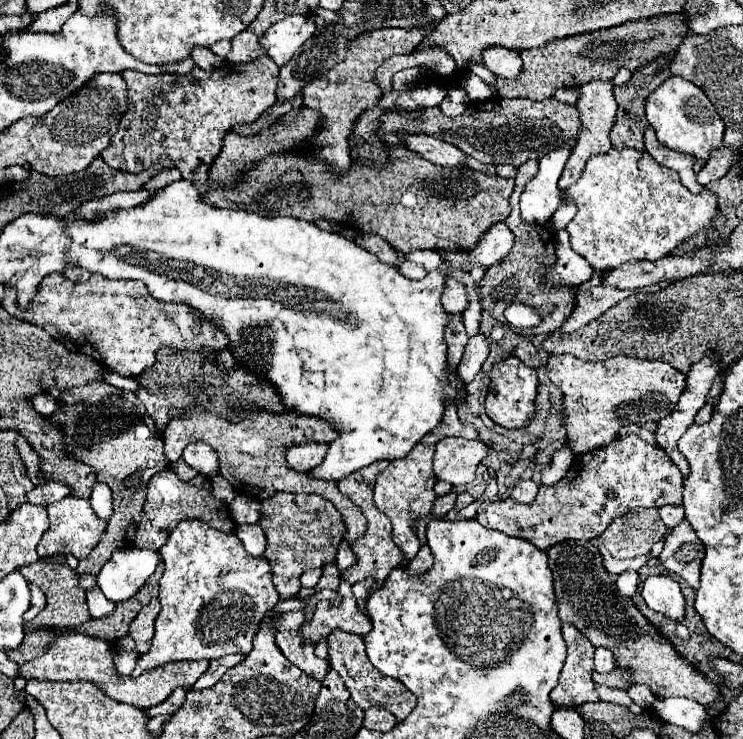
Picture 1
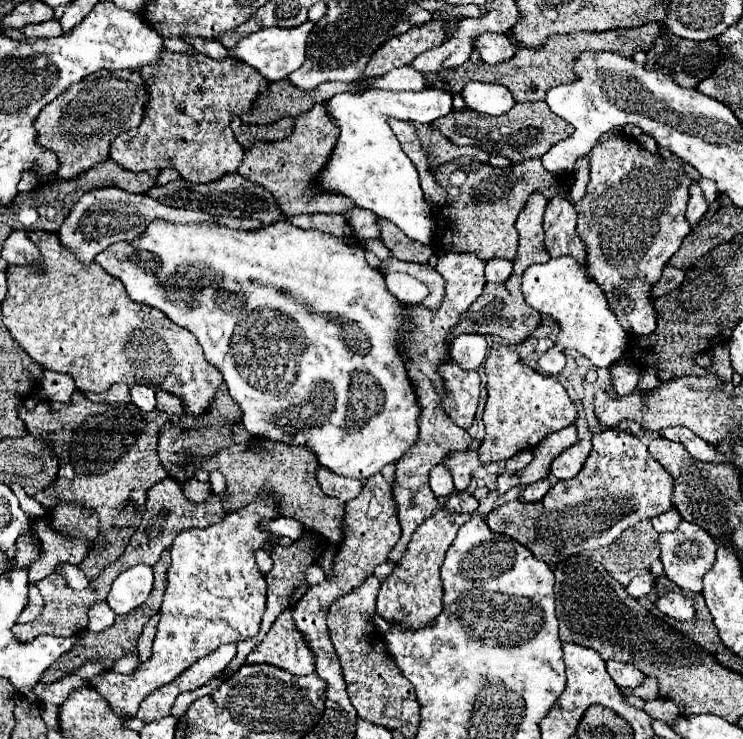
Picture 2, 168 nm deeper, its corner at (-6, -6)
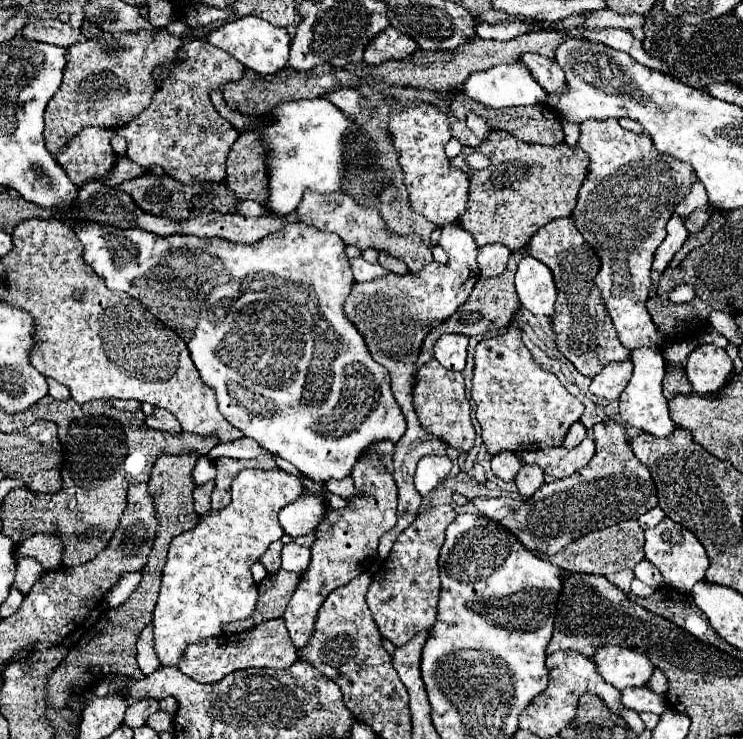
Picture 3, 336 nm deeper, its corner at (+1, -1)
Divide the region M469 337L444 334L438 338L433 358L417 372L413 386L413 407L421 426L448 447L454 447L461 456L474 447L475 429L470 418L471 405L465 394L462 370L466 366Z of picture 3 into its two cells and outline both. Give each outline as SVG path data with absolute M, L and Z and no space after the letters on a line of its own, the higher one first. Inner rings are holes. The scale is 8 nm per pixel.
M444 334L438 338L433 358L449 371L461 372L466 366L469 337L461 334Z
M432 358L429 363L426 363L417 372L417 377L414 378L413 386L413 407L420 421L421 426L434 437L441 439L448 447L454 447L461 456L468 454L468 451L474 447L475 429L470 418L471 405L465 394L465 380L462 372L449 371L442 367L436 359Z

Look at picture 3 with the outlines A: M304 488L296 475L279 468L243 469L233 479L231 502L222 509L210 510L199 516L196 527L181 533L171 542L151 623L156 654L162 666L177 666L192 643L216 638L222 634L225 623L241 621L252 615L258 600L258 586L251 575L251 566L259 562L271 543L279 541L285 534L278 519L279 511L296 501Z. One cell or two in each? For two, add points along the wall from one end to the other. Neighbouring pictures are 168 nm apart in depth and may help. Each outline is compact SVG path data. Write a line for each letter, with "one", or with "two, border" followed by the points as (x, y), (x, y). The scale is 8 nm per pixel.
A: one

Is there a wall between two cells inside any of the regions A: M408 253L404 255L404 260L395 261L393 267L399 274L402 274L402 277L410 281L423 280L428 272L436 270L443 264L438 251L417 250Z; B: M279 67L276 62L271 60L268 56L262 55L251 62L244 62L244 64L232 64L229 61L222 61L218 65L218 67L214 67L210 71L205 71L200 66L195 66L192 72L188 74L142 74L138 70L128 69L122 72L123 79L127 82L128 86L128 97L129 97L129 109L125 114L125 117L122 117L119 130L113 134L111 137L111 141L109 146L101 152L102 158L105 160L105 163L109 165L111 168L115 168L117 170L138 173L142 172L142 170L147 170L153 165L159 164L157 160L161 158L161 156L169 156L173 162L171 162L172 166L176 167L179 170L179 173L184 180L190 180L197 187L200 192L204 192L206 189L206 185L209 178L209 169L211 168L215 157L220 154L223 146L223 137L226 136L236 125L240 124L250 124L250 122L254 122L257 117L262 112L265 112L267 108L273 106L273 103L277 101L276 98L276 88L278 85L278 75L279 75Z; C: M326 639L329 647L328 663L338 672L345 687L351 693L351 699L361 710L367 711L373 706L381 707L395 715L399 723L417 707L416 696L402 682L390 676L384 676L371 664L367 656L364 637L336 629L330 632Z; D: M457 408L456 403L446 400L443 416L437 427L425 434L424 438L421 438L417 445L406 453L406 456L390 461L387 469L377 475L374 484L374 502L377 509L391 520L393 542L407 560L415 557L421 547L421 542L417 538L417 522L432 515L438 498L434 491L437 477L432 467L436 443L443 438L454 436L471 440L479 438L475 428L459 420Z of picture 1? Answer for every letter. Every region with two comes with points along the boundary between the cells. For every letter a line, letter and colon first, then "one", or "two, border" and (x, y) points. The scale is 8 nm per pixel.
A: two, border (404, 260), (407, 259), (418, 263), (427, 272)
B: one
C: one
D: one

